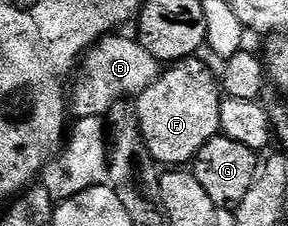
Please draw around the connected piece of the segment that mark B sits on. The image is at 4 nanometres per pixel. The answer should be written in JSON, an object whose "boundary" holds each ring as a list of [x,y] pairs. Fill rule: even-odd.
{"boundary":[[[123,35],[102,37],[83,54],[81,72],[74,78],[69,89],[69,109],[76,118],[106,118],[108,111],[117,102],[138,98],[145,91],[145,87],[158,79],[161,72],[159,60],[149,55],[149,51],[145,51],[145,47],[141,47],[141,43],[134,36],[119,36]]]}

